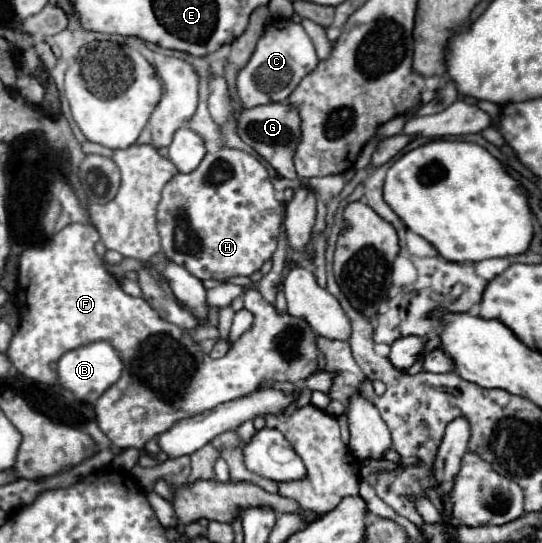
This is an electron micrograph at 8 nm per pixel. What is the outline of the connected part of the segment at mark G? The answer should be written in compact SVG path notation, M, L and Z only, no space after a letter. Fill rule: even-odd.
M282 102L254 106L254 108L242 110L236 122L238 122L238 136L242 138L244 144L254 148L280 176L290 178L290 180L296 178L292 156L294 156L294 146L298 142L300 122L298 122L298 110L294 110L294 106L282 104Z

